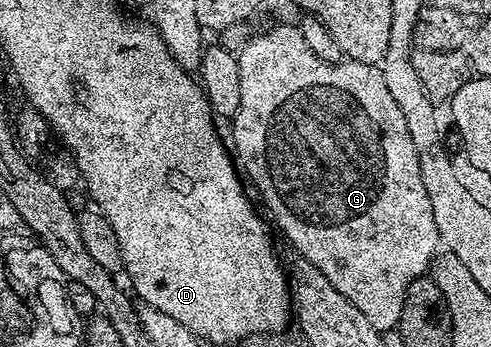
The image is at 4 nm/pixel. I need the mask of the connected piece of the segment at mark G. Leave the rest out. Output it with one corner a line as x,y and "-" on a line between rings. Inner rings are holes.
296,25
273,26
266,34
257,34
248,39
237,54
239,60
239,112
231,119
233,126
233,146
236,161
248,181
257,185
261,198
267,209
273,213
279,229
285,238
297,249
300,257
306,258
367,320
371,320
371,328
379,331
396,330
407,288
411,288
411,280
422,277
430,269
431,263
439,250
439,235
435,224
435,212
431,212
431,200
427,196
427,188
423,184
423,172
419,164
419,156
415,148
415,140
411,140
411,132
407,128
407,120
395,100
391,96
391,88
387,88
385,71
380,65
372,66
362,62
348,60
338,63
327,63
315,56
307,46

